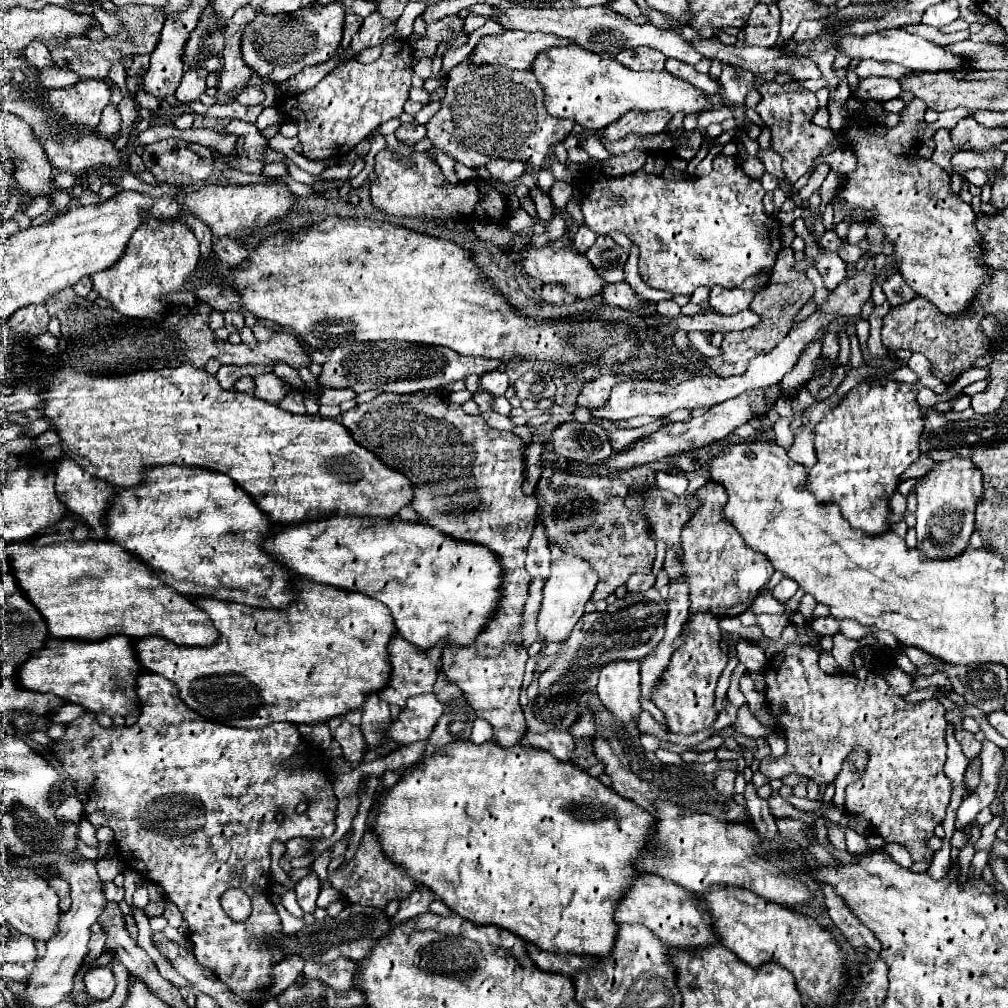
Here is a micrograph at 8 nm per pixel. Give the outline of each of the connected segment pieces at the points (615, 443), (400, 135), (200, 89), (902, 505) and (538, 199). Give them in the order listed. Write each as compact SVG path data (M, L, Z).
M655 420L653 424L647 424L635 428L635 430L615 430L615 432L611 432L611 434L609 434L611 446L613 446L613 450L615 450L615 452L619 452L619 450L627 448L631 442L635 442L635 440L639 440L639 438L647 436L647 434L653 434L653 432L657 432L657 430L659 430L663 424L665 424L665 422L661 422L661 420Z
M409 122L409 124L401 124L401 126L397 128L397 132L395 132L397 140L401 140L401 142L405 142L405 144L415 144L415 142L423 140L425 134L427 134L425 126L421 126L421 124L411 124L411 122Z
M187 70L181 86L175 92L175 98L179 102L195 102L203 92L205 92L205 78L207 78L207 70Z
M895 492L895 494L891 496L891 500L889 500L889 506L891 506L893 514L897 514L897 516L903 516L903 514L907 512L907 498L905 498L903 494Z
M533 188L531 190L531 198L535 202L535 208L537 208L537 216L539 220L547 222L551 220L551 214L553 214L553 204L551 204L551 198L549 198L549 192L547 190L541 190L541 188Z

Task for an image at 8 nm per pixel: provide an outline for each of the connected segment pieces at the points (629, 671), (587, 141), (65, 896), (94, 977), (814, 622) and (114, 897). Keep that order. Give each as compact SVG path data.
M615 660L601 670L597 694L603 706L619 722L631 722L641 714L639 662Z
M595 136L583 138L583 140L581 140L581 148L587 150L593 160L599 160L599 162L605 162L605 160L609 160L609 158L613 156L613 154L605 148L605 144L603 144L599 138L595 138Z
M51 876L47 879L47 882L51 888L57 892L61 902L61 910L67 912L71 908L71 897L70 897L70 886L65 881L59 878L58 876Z
M99 966L99 968L93 968L85 974L87 994L93 996L95 1000L111 998L115 986L117 986L117 982L115 982L115 976L113 976L109 966Z
M813 616L807 626L819 636L833 636L839 630L839 624L833 616Z
M105 882L103 884L103 890L105 890L105 896L107 896L109 902L121 902L123 896L125 896L125 888L115 886L113 882Z

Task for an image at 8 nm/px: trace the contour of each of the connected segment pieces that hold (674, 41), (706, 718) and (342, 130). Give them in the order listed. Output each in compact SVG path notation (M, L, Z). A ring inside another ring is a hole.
M473 4L469 8L471 14L479 14L479 16L487 16L487 18L493 18L495 12L499 12L499 24L503 28L509 28L509 30L525 30L525 32L549 32L549 34L557 34L559 38L567 38L575 44L579 44L581 48L585 50L591 50L595 54L601 54L601 56L607 56L607 58L613 58L617 52L625 50L625 48L635 48L635 46L651 46L659 52L663 52L667 58L675 58L675 60L681 60L685 64L697 64L701 62L705 56L699 54L695 50L695 46L691 42L687 42L679 32L675 30L659 30L655 28L653 24L635 24L631 22L629 18L609 10L609 8L603 8L603 6L593 6L593 8L567 8L567 10L553 10L553 8L509 8L509 10L499 10L499 8L493 8L489 4Z
M693 614L689 620L690 632L683 646L673 654L667 672L661 678L653 694L655 706L665 714L667 724L673 732L681 734L695 734L703 728L709 728L717 716L713 706L715 702L715 686L721 672L727 666L727 656L721 652L721 629L719 617L711 614ZM677 684L681 688L677 688Z
M395 40L383 46L383 52L375 62L361 64L357 60L349 60L329 72L315 88L297 96L285 96L281 100L281 112L283 118L297 122L303 156L309 160L341 158L377 126L403 114L403 104L409 98L411 76L413 50L407 42ZM301 114L311 114L315 120L301 120Z

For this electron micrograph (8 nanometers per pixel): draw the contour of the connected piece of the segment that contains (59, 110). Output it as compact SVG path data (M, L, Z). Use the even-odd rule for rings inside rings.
M79 80L71 88L49 90L49 102L55 116L65 116L73 126L95 128L101 120L103 108L109 104L109 84L103 80Z

